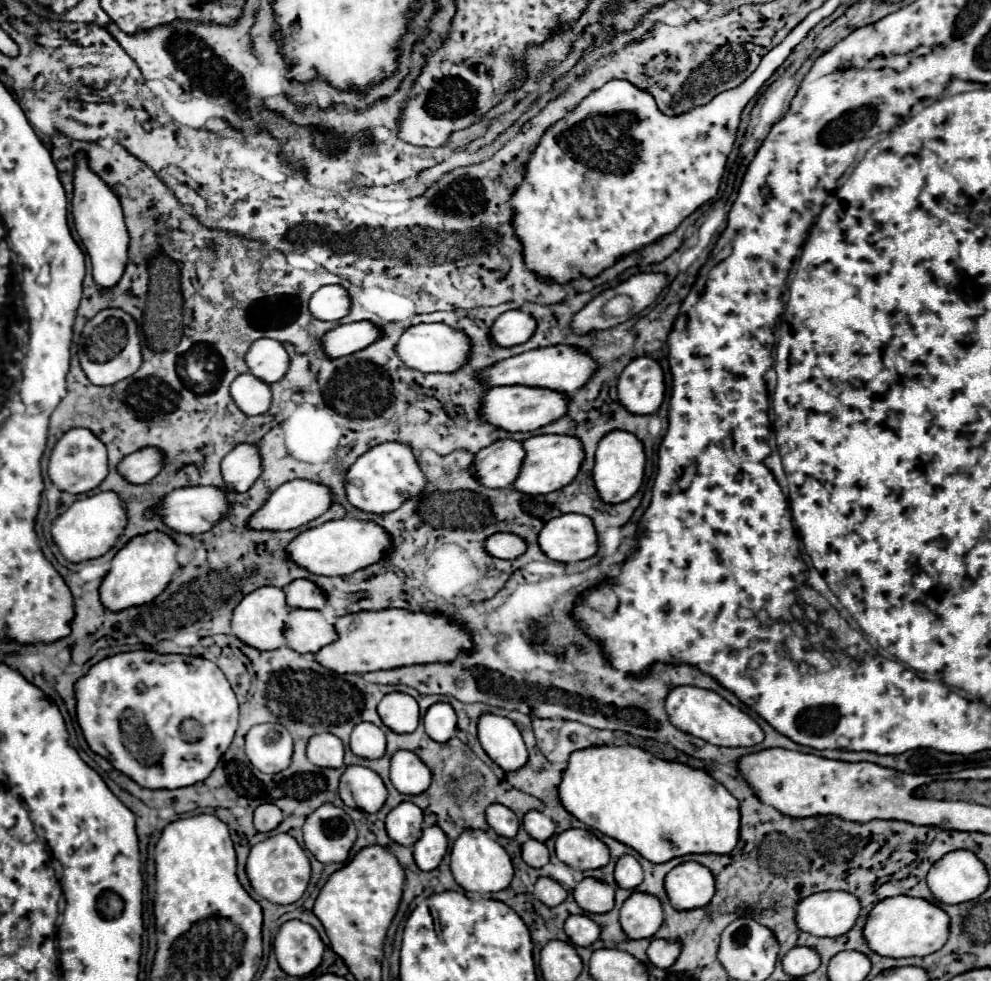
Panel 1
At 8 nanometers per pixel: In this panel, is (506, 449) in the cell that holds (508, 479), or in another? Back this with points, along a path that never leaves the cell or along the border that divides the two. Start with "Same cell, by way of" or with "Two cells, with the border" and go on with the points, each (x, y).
Same cell, by way of (508, 464)

